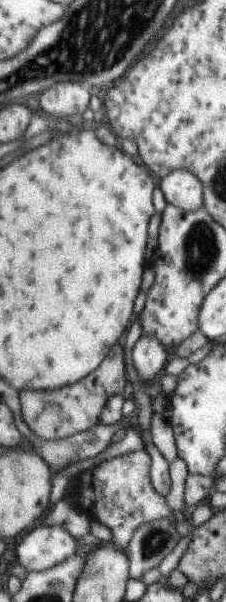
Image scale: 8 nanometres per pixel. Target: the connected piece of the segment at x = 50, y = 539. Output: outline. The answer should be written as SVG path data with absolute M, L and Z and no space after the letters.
M38 523L18 540L16 546L17 563L23 566L27 573L51 569L77 554L77 540L62 526L47 527Z

